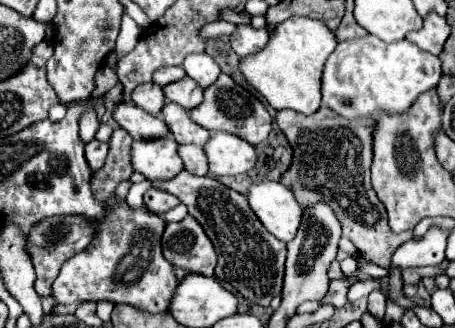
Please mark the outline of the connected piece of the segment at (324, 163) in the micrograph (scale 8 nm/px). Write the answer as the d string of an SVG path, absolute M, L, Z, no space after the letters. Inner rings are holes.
M320 107L312 115L302 115L292 109L282 109L276 113L276 123L286 135L294 155L286 173L280 177L298 199L300 205L324 201L336 213L342 225L342 237L350 239L360 255L378 267L390 269L394 251L414 237L412 231L394 233L388 227L388 215L370 183L370 163L372 163L372 119L344 119Z

